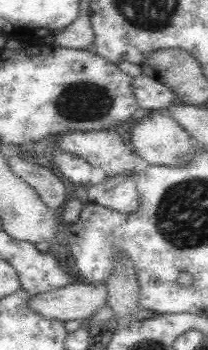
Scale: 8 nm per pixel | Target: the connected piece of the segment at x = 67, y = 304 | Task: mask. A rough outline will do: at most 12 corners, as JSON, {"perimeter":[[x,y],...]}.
{"perimeter":[[81,279],[29,297],[37,315],[67,323],[107,303],[105,283]]}

